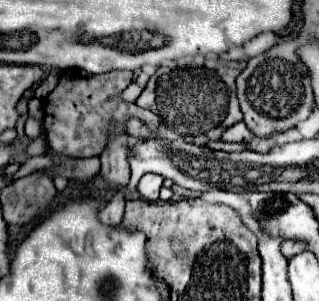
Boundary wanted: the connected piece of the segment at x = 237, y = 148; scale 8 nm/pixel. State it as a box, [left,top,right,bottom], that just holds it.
[207,140,247,152]

